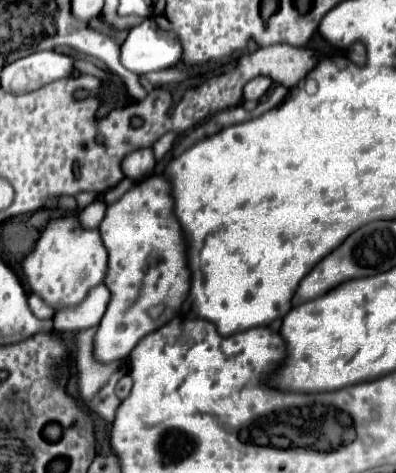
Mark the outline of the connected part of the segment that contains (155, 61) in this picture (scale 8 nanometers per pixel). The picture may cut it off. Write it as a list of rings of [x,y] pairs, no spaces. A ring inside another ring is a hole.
[[[154,19],[132,27],[122,43],[122,65],[136,75],[170,69],[182,59],[182,45],[174,31],[162,31]]]

